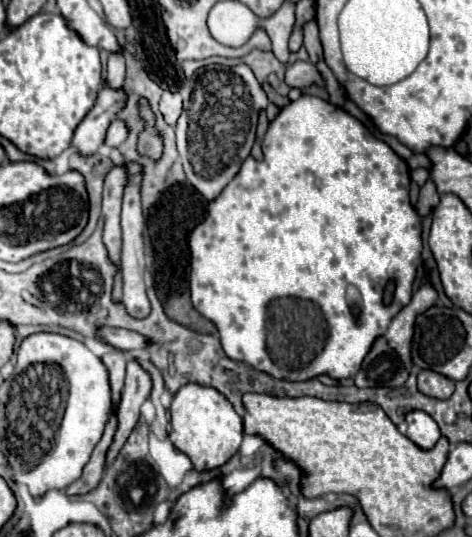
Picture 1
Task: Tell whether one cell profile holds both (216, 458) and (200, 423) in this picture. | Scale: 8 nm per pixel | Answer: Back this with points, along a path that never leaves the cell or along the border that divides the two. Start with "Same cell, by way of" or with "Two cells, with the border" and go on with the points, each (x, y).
Same cell, by way of (208, 441)

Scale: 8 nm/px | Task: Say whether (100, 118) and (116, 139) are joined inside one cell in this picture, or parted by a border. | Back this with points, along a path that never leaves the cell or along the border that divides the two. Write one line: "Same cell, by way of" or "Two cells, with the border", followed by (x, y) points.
Two cells, with the border (104, 147), (106, 131), (108, 130), (108, 127), (110, 126), (112, 119), (114, 119), (114, 117), (117, 117)

